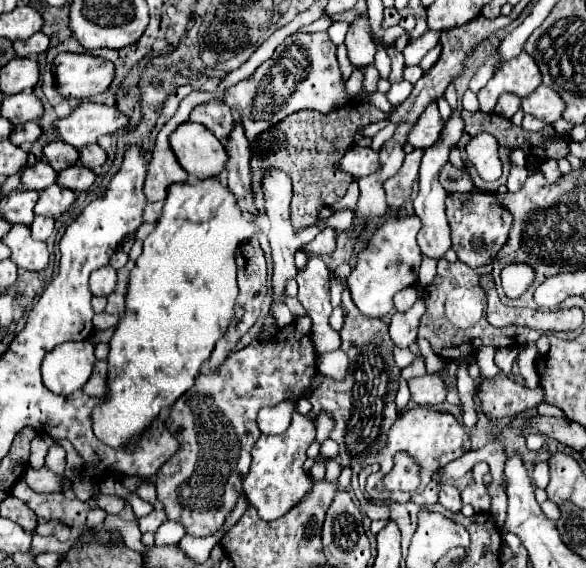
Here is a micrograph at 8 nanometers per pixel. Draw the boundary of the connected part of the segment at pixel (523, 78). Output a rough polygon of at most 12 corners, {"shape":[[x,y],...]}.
{"shape":[[529,54],[503,68],[477,92],[479,112],[491,114],[501,92],[527,98],[541,86]]}

